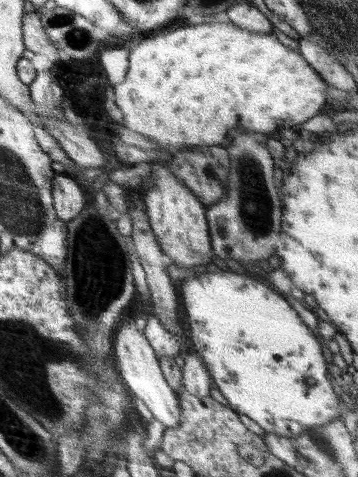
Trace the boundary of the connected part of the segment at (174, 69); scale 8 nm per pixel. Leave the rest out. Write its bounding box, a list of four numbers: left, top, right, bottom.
[113,22,328,152]

